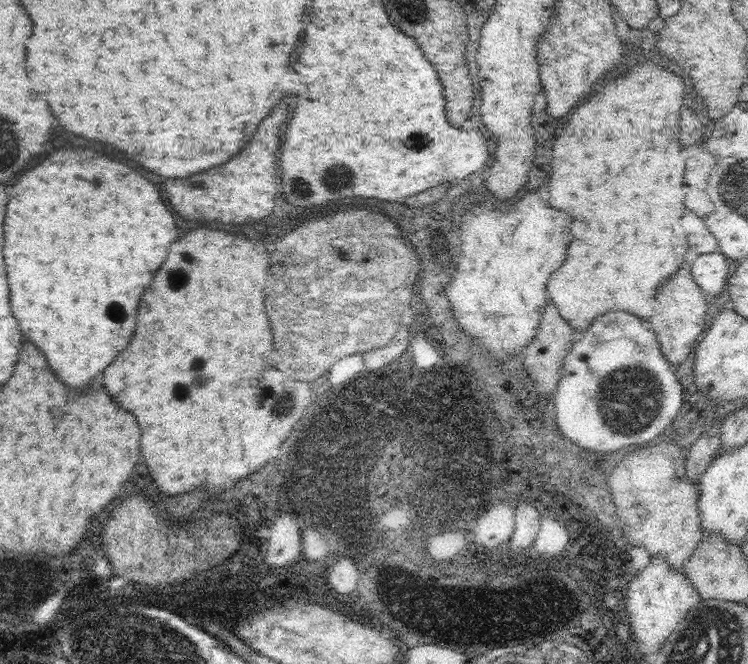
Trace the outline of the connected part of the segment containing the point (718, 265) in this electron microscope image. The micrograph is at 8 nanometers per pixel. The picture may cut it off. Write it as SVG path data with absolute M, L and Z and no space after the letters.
M711 252L698 256L698 260L692 266L694 282L709 294L711 303L721 297L724 285L727 284L729 261L724 253Z

